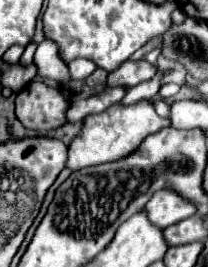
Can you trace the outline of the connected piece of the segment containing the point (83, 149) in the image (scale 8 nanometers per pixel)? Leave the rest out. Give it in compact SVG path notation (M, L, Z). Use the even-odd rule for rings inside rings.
M116 102L110 108L106 108L104 112L90 114L90 116L84 118L80 134L74 136L70 146L68 146L66 168L80 170L80 168L86 168L86 166L96 166L96 164L104 164L104 162L124 158L132 150L136 150L148 134L154 134L154 132L162 130L164 126L170 126L170 122L162 120L156 114L152 102L136 102L136 104Z

